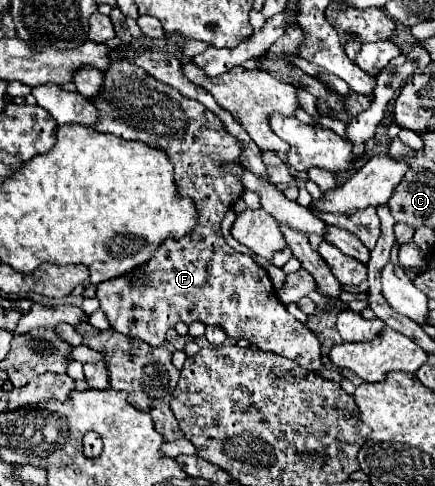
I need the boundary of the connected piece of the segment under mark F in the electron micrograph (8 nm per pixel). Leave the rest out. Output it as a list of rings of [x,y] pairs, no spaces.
[[[126,59],[114,61],[104,69],[102,89],[94,97],[90,97],[90,101],[100,111],[100,119],[94,125],[94,131],[112,133],[122,139],[140,139],[144,145],[164,151],[174,165],[174,183],[178,187],[176,195],[190,197],[198,211],[198,225],[188,235],[184,235],[182,239],[164,239],[164,243],[156,249],[154,257],[148,263],[138,265],[126,275],[108,279],[96,287],[100,309],[104,311],[110,327],[122,335],[138,337],[148,345],[162,345],[166,341],[166,331],[174,327],[178,321],[184,321],[186,325],[190,325],[192,321],[200,321],[204,325],[220,327],[232,339],[248,339],[262,351],[270,351],[286,359],[292,359],[300,367],[314,371],[326,379],[334,379],[334,381],[344,379],[340,373],[330,371],[322,365],[320,343],[316,335],[304,323],[294,319],[286,311],[286,307],[276,299],[276,291],[268,273],[260,265],[256,265],[250,255],[234,251],[222,237],[220,221],[224,213],[234,205],[234,201],[240,199],[244,193],[240,175],[228,173],[224,165],[240,161],[242,141],[232,137],[226,131],[224,123],[202,103],[182,97],[176,89],[154,79],[142,67]]]

